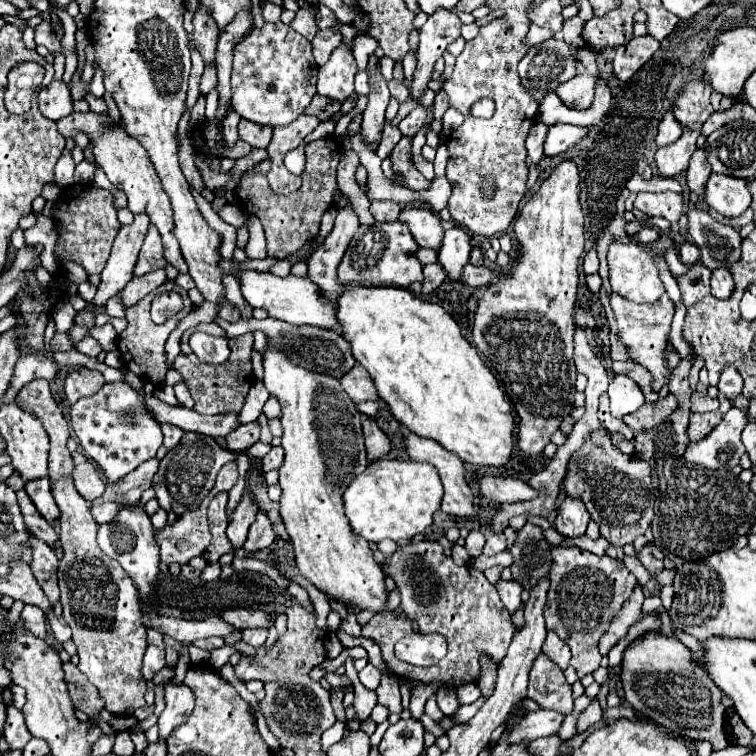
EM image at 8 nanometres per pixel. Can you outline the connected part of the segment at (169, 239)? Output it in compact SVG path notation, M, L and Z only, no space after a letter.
M72 112L68 118L62 118L58 122L58 130L62 136L76 136L78 132L86 132L92 140L94 140L94 162L96 166L100 166L108 180L116 186L122 188L122 192L128 196L128 210L132 214L148 214L150 222L158 228L160 238L162 238L162 246L164 246L164 258L168 264L172 264L174 268L178 268L178 272L188 272L184 256L180 254L180 246L176 242L174 236L174 220L172 220L172 208L170 208L170 198L166 196L166 192L162 190L160 178L152 166L152 162L148 160L146 150L138 144L138 140L130 138L124 130L124 126L106 126L108 116L100 116L94 112Z

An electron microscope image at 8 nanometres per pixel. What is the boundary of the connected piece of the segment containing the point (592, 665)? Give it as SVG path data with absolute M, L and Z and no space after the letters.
M554 548L552 570L548 574L550 590L544 608L546 628L554 630L572 650L570 664L576 668L578 678L592 674L600 666L598 640L608 630L612 618L630 598L636 578L622 560L610 556L596 556L580 548Z

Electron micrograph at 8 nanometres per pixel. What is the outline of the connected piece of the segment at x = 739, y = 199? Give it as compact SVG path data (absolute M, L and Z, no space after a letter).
M712 172L704 186L704 194L706 204L728 218L740 216L750 206L750 192L742 178Z

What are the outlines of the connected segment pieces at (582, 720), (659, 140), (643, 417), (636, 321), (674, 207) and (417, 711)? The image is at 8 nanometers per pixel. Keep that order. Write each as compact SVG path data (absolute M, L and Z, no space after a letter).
M592 700L592 704L578 716L578 722L576 722L576 732L584 732L588 730L590 726L594 726L596 722L602 720L602 708L598 704L598 700Z
M666 112L660 120L660 126L658 126L658 134L656 134L656 144L658 146L668 146L672 142L676 142L682 134L682 126L680 122L674 118L672 112Z
M670 394L666 398L660 398L658 402L646 402L644 406L640 406L636 412L626 414L624 422L632 428L632 430L650 430L654 426L658 426L660 422L664 422L674 410L676 410L678 402L676 398Z
M612 292L610 306L612 306L614 316L616 316L618 338L626 346L630 360L644 366L652 374L652 388L654 388L654 392L660 392L662 386L666 386L668 378L670 378L668 358L664 352L670 344L670 322L674 316L674 302L666 294L664 298L658 298L656 302L648 304L648 306L638 306L638 304L622 298L620 294Z
M640 192L634 200L634 208L642 210L648 216L660 216L668 222L678 222L678 218L684 214L682 194L676 192L660 192L660 194Z
M416 688L412 690L412 696L410 696L410 712L412 716L418 720L422 714L424 714L424 704L430 696L430 690L428 688Z

